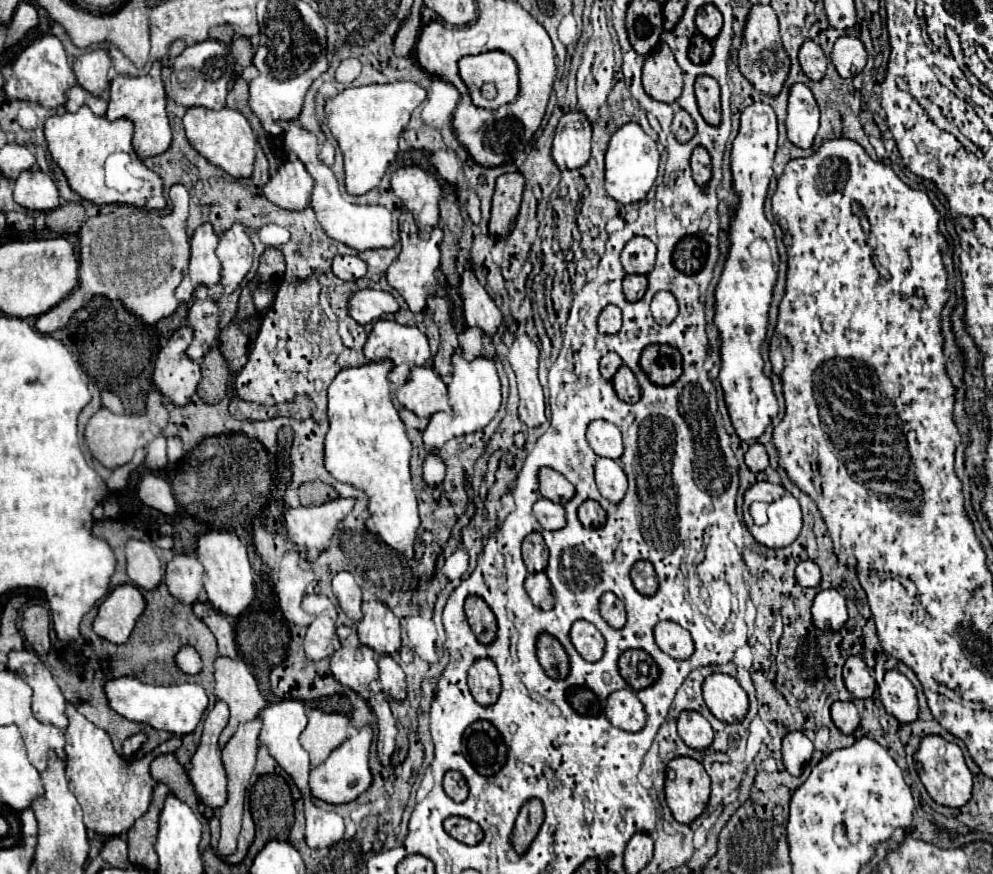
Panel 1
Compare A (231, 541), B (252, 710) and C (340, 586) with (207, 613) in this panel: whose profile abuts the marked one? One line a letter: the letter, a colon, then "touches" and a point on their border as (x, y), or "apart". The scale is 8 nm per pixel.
A: touches (218, 609)
B: touches (228, 656)
C: apart

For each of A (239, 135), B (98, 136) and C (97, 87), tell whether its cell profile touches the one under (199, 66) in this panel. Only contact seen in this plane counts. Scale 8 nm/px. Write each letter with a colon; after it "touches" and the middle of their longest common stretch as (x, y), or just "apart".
A: touches (205, 107)
B: apart
C: apart

